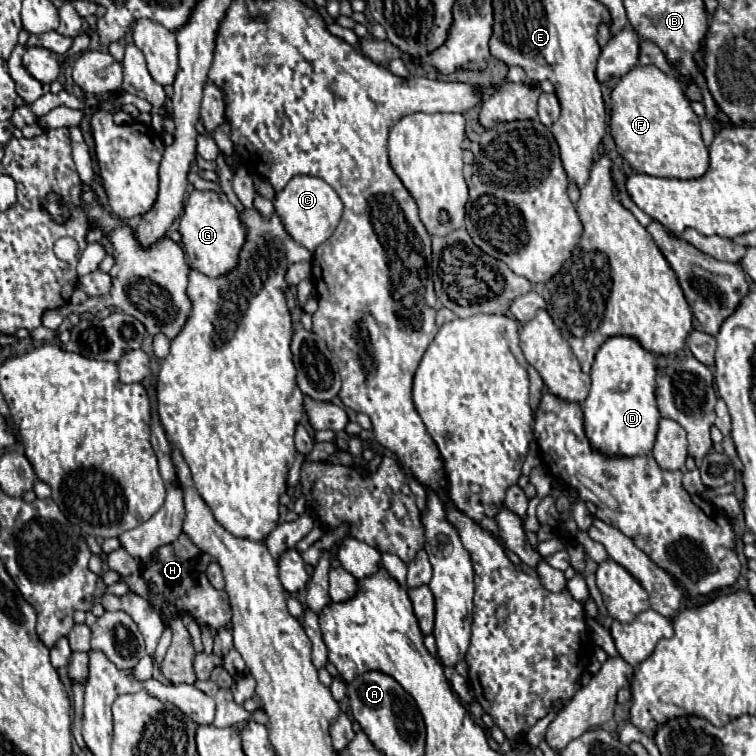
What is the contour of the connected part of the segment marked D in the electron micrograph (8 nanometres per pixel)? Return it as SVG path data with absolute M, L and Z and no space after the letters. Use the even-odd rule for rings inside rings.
M609 337L597 351L591 369L591 391L583 401L585 431L595 449L607 455L649 455L655 443L659 409L655 401L655 355L641 347L633 337Z

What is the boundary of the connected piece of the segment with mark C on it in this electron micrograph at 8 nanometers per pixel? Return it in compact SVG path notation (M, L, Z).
M299 175L293 177L287 183L287 187L275 195L275 211L279 213L287 233L313 253L323 241L327 241L333 235L335 227L339 225L343 215L343 201L335 193L335 189L327 185L321 177Z

